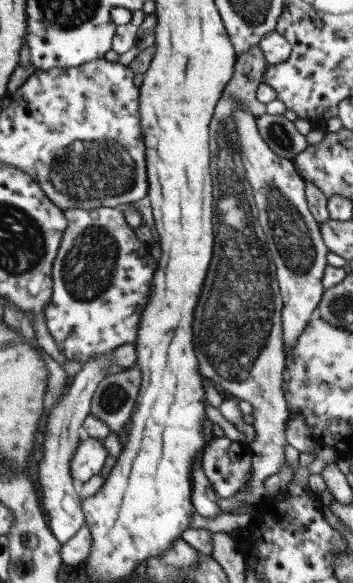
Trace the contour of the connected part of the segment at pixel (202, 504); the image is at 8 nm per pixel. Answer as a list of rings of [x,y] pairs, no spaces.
[[[199,451],[197,455],[197,461],[193,465],[193,493],[191,493],[191,502],[197,513],[205,519],[215,519],[219,517],[221,509],[219,508],[219,494],[215,492],[211,482],[207,479],[205,472],[201,466],[201,459],[203,459],[203,451]]]

